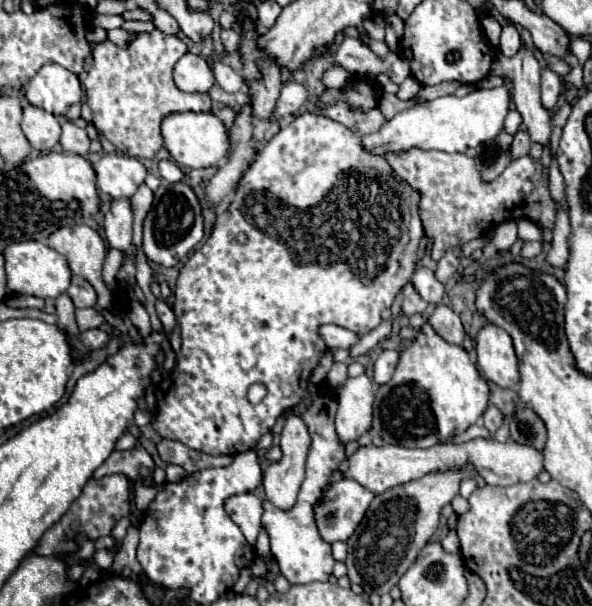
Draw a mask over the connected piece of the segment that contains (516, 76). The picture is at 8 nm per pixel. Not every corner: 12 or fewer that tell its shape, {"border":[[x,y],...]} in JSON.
{"border":[[522,46],[498,56],[492,74],[508,78],[532,142],[548,146],[550,112],[540,104],[540,64]]}

